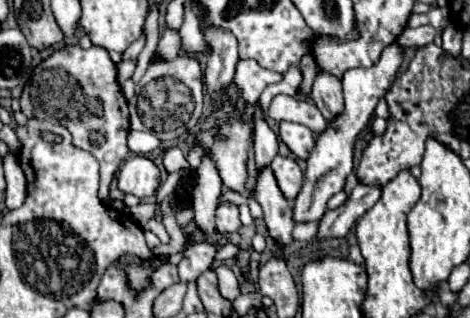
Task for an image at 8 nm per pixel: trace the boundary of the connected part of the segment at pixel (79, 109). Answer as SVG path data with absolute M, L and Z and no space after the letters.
M63 46L55 50L39 66L35 66L31 84L27 84L21 94L21 110L29 118L53 118L69 128L69 132L73 134L73 144L77 148L89 150L99 160L99 198L111 204L109 184L119 170L119 164L129 154L129 112L127 100L117 80L117 66L109 58L109 52L101 46L91 46L87 50L81 46Z

